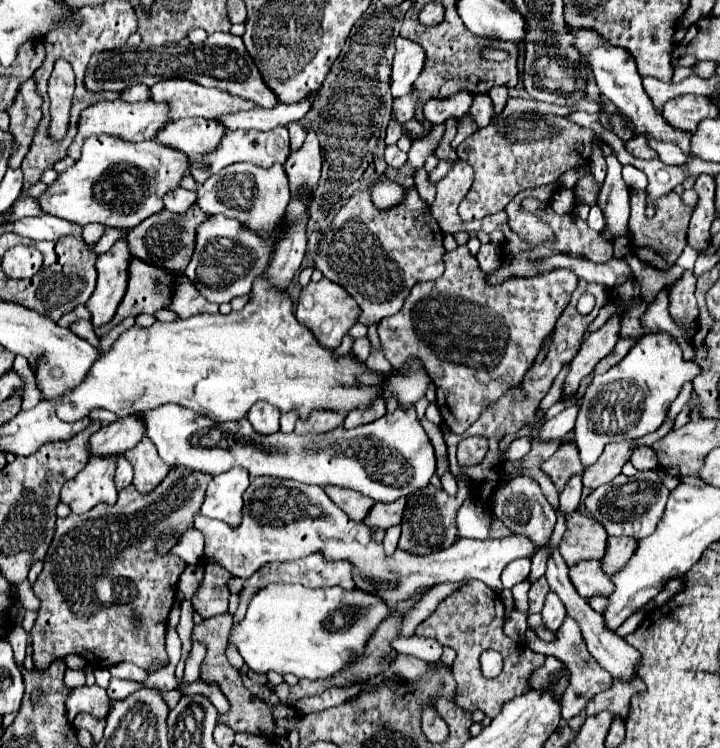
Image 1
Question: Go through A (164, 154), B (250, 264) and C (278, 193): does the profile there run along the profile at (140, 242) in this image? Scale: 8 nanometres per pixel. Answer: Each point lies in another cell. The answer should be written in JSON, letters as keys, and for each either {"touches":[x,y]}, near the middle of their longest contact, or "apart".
{"A":{"touches":[144,220]},"B":{"touches":[194,243]},"C":{"touches":[202,209]}}

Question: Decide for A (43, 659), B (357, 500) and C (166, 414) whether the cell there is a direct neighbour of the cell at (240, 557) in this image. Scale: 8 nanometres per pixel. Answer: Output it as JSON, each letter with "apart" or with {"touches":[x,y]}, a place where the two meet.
{"A":{"touches":[193,519]},"B":{"touches":[338,506]},"C":{"touches":[288,479]}}

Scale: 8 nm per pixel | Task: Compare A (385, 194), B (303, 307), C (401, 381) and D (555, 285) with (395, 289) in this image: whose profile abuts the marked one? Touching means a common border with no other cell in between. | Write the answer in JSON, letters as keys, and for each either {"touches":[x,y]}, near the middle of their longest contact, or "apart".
{"A":{"touches":[393,204]},"B":{"touches":[346,292]},"C":"apart","D":{"touches":[415,284]}}

